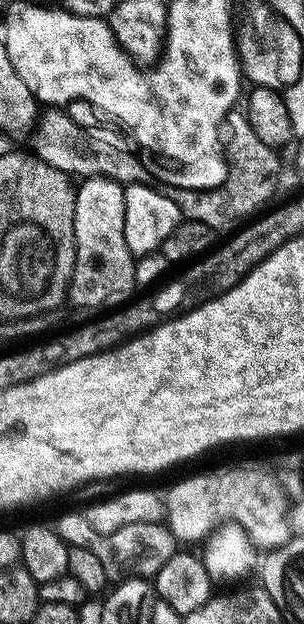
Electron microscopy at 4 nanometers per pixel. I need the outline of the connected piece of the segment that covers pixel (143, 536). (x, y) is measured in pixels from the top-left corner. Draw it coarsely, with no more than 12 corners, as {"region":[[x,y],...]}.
{"region":[[85,511],[52,527],[92,550],[107,581],[153,578],[176,551],[165,523],[92,530]]}

